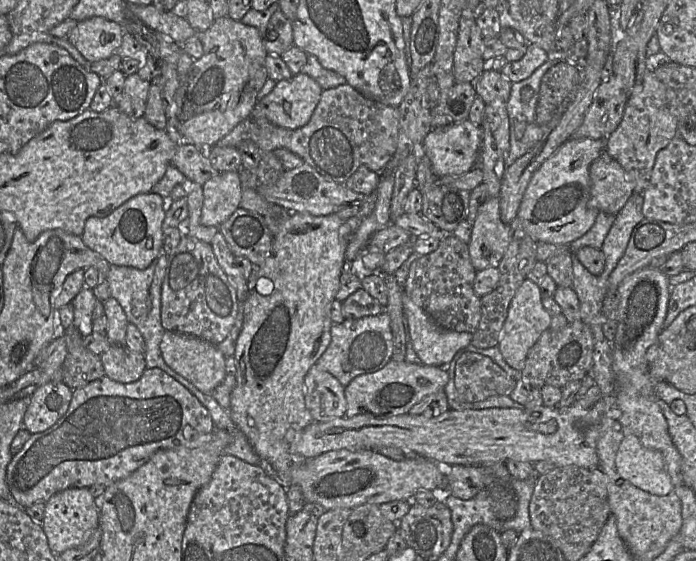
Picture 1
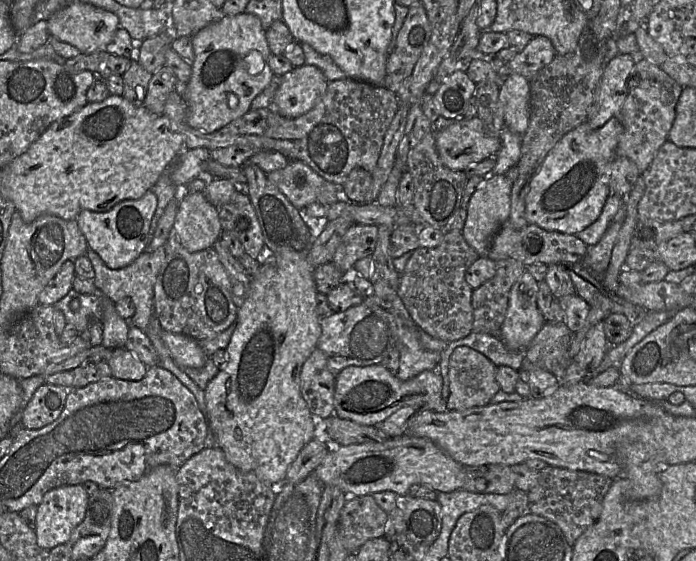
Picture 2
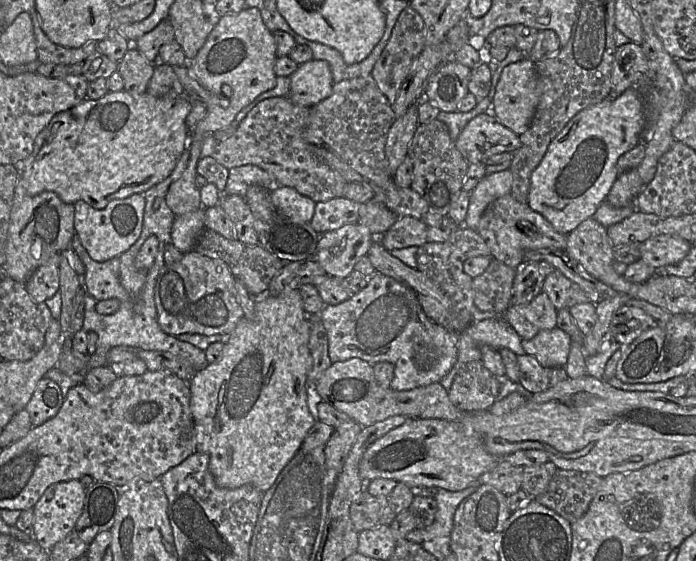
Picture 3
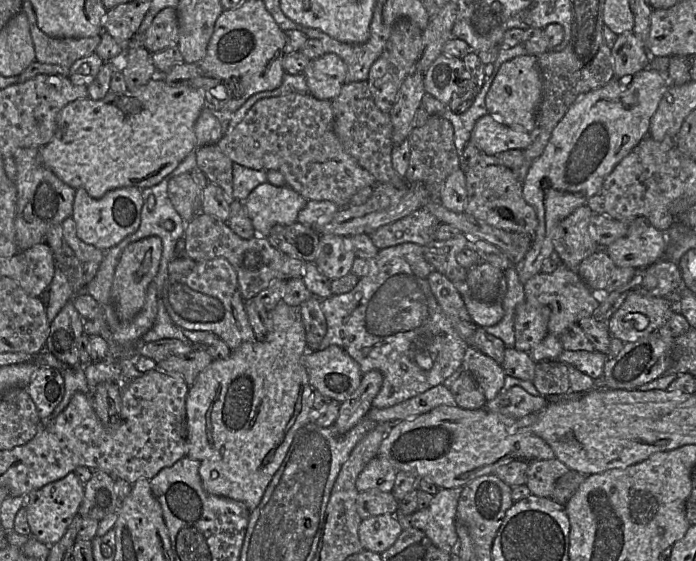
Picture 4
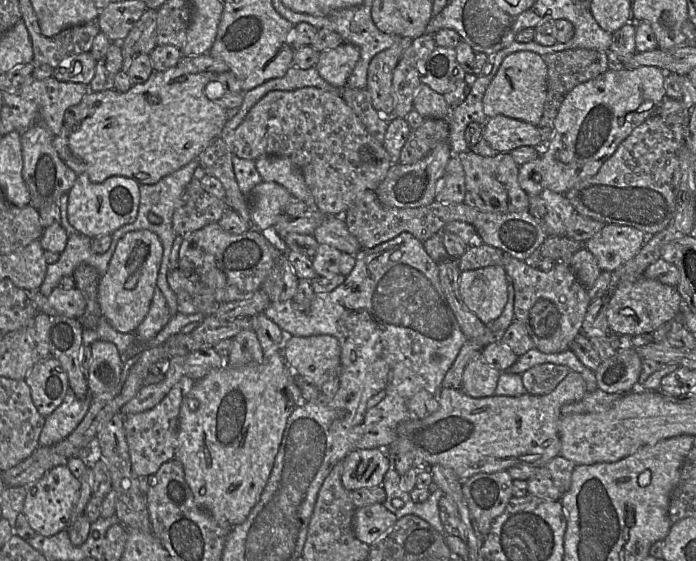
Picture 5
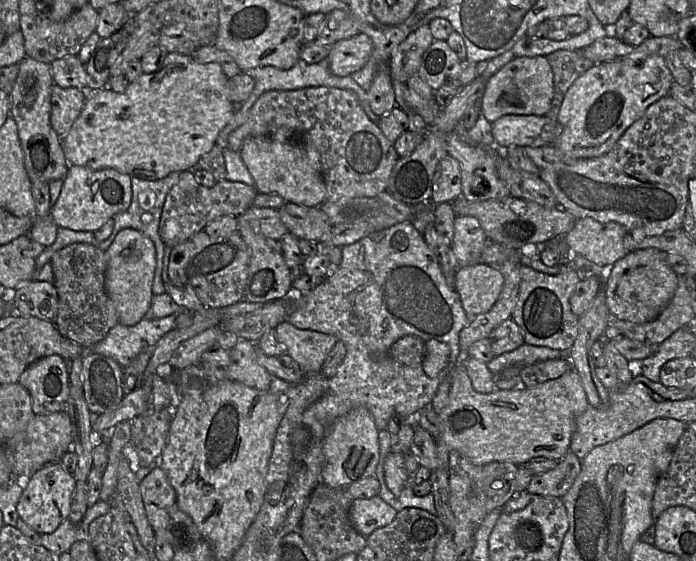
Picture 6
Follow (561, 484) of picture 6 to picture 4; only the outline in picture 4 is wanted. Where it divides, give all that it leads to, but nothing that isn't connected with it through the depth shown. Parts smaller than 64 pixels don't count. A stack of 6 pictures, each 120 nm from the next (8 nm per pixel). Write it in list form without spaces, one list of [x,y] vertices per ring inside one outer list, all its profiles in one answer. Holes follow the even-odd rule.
[[[558,459],[542,460],[529,464],[526,485],[532,495],[550,498],[555,484],[569,470]]]

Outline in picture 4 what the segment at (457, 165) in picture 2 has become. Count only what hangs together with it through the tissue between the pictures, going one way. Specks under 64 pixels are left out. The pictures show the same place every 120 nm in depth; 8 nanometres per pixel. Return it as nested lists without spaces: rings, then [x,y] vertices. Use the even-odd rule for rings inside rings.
[[[487,114],[477,120],[469,141],[481,153],[495,156],[507,150],[526,149],[531,143],[531,136],[523,128],[509,126]]]

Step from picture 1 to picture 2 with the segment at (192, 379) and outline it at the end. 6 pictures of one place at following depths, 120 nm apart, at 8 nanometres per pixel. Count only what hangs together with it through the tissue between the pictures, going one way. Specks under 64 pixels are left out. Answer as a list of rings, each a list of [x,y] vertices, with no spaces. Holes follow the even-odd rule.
[[[163,329],[162,339],[169,353],[180,368],[201,368],[210,358],[198,340],[183,334],[175,334]]]

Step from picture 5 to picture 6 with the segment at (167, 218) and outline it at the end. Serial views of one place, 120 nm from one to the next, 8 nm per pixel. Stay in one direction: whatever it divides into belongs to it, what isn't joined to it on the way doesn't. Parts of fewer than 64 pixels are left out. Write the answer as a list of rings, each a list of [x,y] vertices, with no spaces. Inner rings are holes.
[[[172,172],[168,174],[166,177],[159,180],[145,180],[136,176],[131,176],[131,204],[126,211],[118,213],[113,217],[114,228],[111,235],[105,241],[98,243],[98,247],[106,252],[113,243],[116,235],[122,229],[134,229],[150,238],[153,241],[156,249],[156,268],[152,284],[153,295],[160,295],[166,292],[165,284],[162,281],[163,257],[165,254],[166,245],[159,235],[159,224],[166,196],[171,190],[171,188],[178,182],[179,176],[180,172]]]

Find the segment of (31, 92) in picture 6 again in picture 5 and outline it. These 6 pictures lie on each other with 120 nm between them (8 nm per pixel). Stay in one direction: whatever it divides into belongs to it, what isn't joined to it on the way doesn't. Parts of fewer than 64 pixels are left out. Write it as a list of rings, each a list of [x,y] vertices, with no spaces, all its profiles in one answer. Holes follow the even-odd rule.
[[[37,122],[21,135],[22,176],[30,193],[29,205],[38,212],[47,205],[58,205],[58,200],[69,193],[77,178],[77,174],[59,157],[53,145],[54,137],[42,122]]]

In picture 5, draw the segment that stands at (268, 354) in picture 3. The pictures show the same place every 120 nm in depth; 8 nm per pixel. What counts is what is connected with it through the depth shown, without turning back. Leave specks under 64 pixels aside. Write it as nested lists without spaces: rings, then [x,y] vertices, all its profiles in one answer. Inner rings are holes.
[[[280,348],[274,352],[265,352],[262,363],[250,363],[239,368],[228,367],[225,363],[224,366],[211,370],[202,379],[188,385],[186,389],[187,393],[183,397],[180,406],[178,421],[178,446],[175,451],[174,459],[178,460],[183,466],[185,480],[193,493],[195,502],[202,509],[209,512],[216,520],[226,521],[233,527],[238,526],[246,520],[252,508],[259,501],[273,469],[287,420],[295,408],[304,402],[300,389],[295,383],[294,372],[286,363],[282,348]]]

